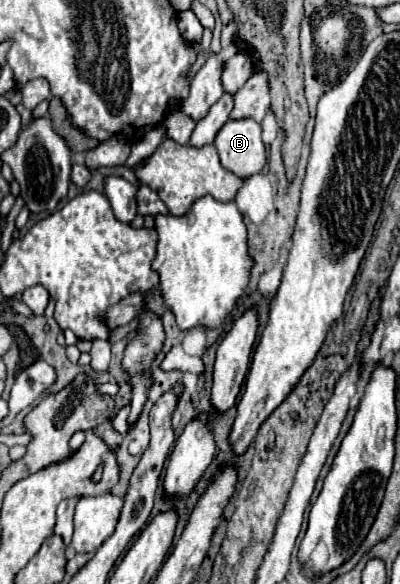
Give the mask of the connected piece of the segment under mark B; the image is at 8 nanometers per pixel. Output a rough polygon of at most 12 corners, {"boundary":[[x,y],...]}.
{"boundary":[[228,120],[214,140],[222,166],[240,178],[266,164],[260,124]]}

